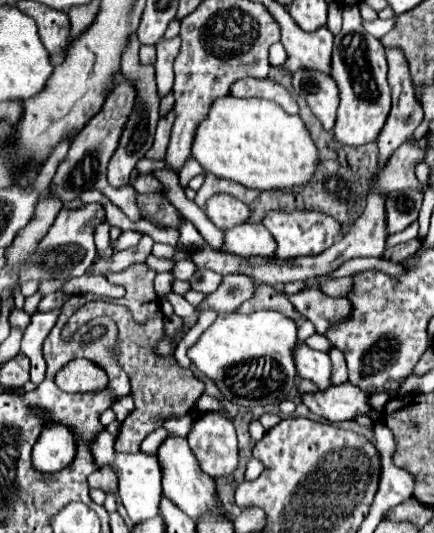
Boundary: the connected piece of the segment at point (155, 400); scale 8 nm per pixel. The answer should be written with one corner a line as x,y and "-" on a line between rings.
94,300
84,304
82,308
78,308
70,320
66,322
66,326
62,328
62,338
68,340
70,336
74,336
74,332
88,324
94,318
100,316
108,316
116,322
118,326
118,342
114,348
114,358
116,362
122,366
122,370
130,376
132,382
132,398
134,398
134,412
128,414
128,418
120,424
120,432
115,441
115,450
117,452
140,451
140,444
152,430
160,428
164,424
164,420
168,418
182,418
186,416
194,404
198,402
198,398
204,392
204,382
200,382
190,368
180,368
174,354
164,360
164,356
156,356
156,352
152,352
152,348
156,346
156,340
160,340
160,336
164,336
164,324
162,318
156,316
152,320
148,320
144,326
138,326
128,308
112,304
112,302
104,302
104,300

